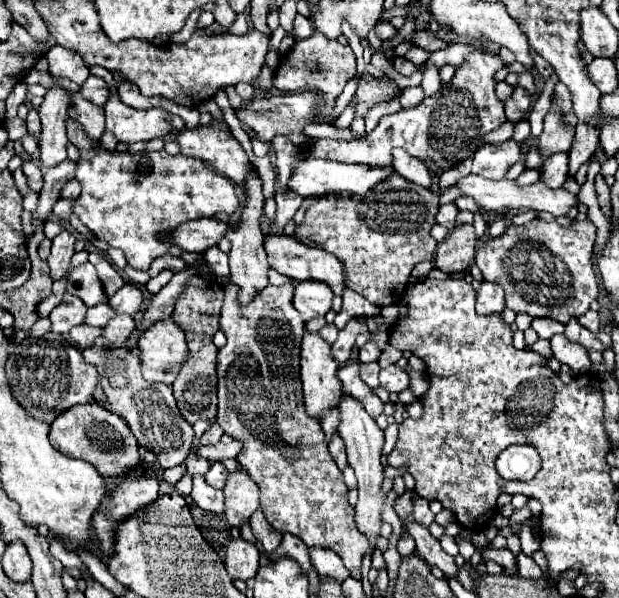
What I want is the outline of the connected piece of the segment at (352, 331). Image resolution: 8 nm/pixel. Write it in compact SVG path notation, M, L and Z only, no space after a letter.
M351 319L347 323L347 327L343 331L339 331L339 337L337 341L331 345L331 355L335 355L335 361L337 365L343 365L347 363L349 355L351 355L351 349L355 345L355 339L359 333L365 333L369 339L371 339L371 333L369 333L369 327L365 323L359 323L355 319Z

